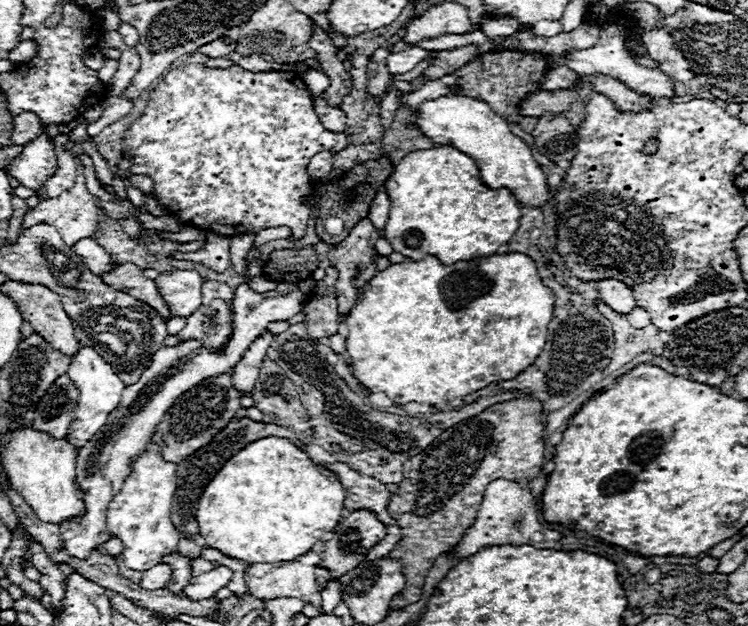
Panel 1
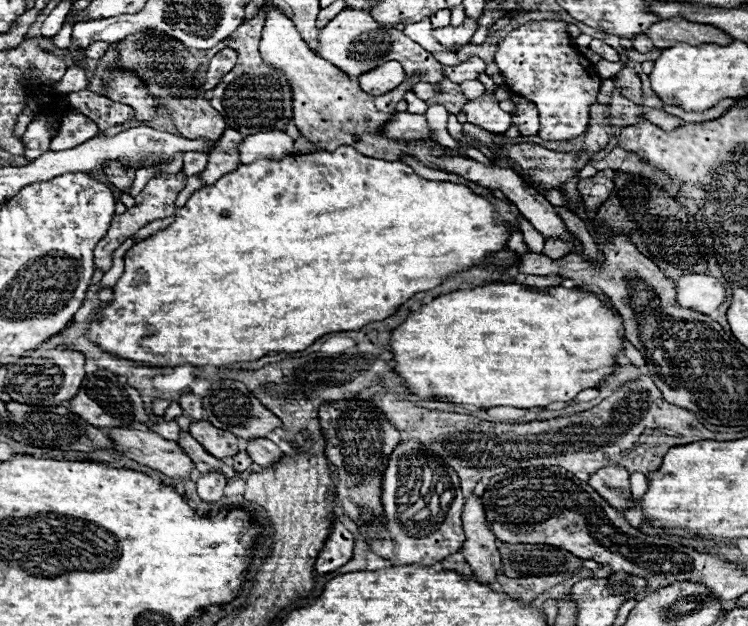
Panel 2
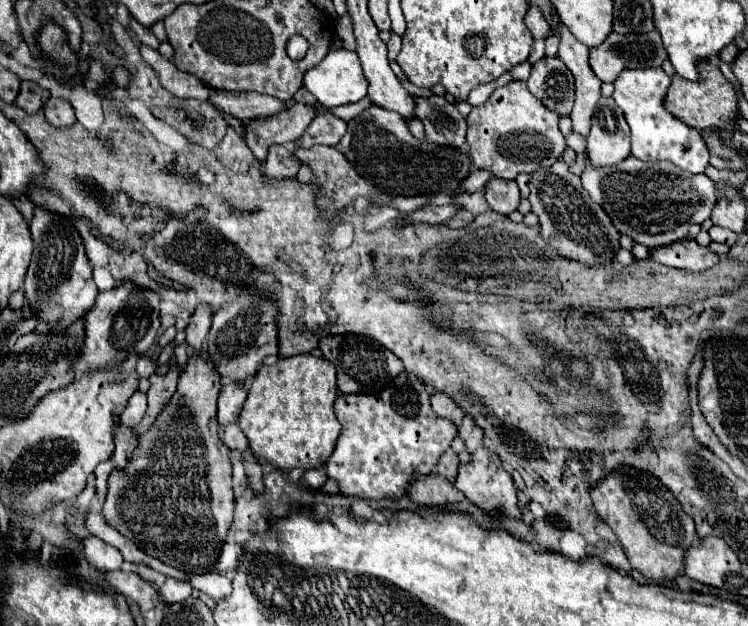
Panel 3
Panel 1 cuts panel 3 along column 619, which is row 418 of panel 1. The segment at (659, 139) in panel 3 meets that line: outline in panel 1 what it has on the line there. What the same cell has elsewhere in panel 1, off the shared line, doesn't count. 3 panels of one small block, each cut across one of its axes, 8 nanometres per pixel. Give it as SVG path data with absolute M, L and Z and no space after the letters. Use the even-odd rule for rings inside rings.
M80 346L78 352L72 356L72 364L70 364L68 376L70 376L70 380L74 380L74 386L80 390L78 408L76 408L76 420L72 422L70 432L68 432L68 440L78 450L86 440L90 440L100 430L100 426L106 424L108 412L118 406L120 392L124 390L126 384L118 378L114 368L90 346Z

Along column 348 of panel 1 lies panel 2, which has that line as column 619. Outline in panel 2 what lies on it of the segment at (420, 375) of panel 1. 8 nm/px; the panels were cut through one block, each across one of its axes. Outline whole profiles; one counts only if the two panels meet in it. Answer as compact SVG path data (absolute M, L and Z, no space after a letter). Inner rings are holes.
M506 282L506 284L486 284L486 286L474 286L468 290L456 290L450 294L442 294L434 298L432 302L424 304L420 312L414 312L408 316L404 324L400 324L392 332L392 354L396 368L408 388L412 388L412 394L418 394L420 398L438 398L444 402L454 402L454 404L474 404L478 408L492 408L492 406L514 406L514 408L534 408L534 406L548 406L552 402L572 402L578 392L586 388L598 388L602 382L606 382L608 376L614 374L616 368L616 354L624 352L624 320L618 314L618 310L612 308L610 302L600 300L600 296L582 290L582 288L564 288L564 286L552 286L546 288L546 292L536 292L530 290L524 284L516 282Z

